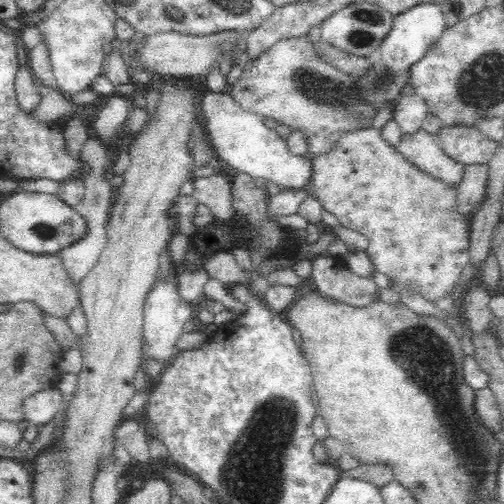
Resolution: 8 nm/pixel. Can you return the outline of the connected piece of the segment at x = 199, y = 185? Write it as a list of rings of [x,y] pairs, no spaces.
[[[214,172],[211,176],[193,178],[195,190],[192,196],[200,204],[208,206],[216,219],[225,221],[236,214],[232,207],[231,176],[228,172]]]

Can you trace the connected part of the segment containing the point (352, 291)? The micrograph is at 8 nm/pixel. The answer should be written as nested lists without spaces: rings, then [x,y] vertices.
[[[320,254],[311,260],[310,277],[316,284],[316,290],[332,301],[363,307],[376,302],[377,284],[370,277],[350,272],[339,257]]]

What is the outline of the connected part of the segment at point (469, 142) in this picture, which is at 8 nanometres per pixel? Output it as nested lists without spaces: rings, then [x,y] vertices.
[[[474,126],[443,127],[436,137],[440,148],[449,157],[464,165],[488,165],[499,145],[486,135],[482,135]]]

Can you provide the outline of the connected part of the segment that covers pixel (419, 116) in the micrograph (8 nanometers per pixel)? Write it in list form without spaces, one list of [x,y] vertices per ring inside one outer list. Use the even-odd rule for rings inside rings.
[[[419,95],[402,96],[395,104],[393,118],[398,123],[402,135],[412,135],[421,130],[428,107]]]

